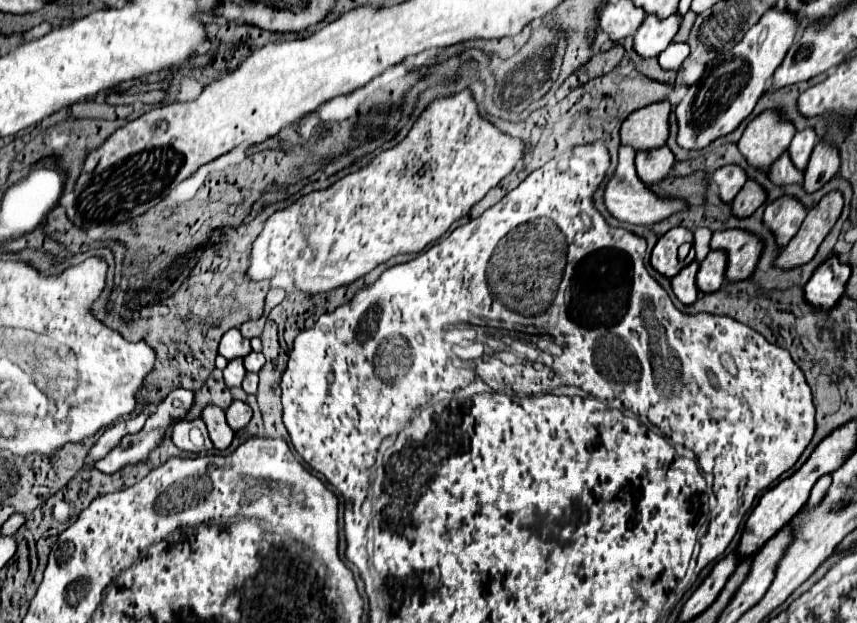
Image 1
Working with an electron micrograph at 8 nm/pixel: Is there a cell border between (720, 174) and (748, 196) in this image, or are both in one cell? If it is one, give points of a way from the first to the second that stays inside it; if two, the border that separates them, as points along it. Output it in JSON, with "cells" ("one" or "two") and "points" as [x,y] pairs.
{"cells":"two","points":[[730,204],[733,202],[733,199],[735,199],[737,193],[741,191],[741,189],[745,186],[745,183],[748,180]]}

